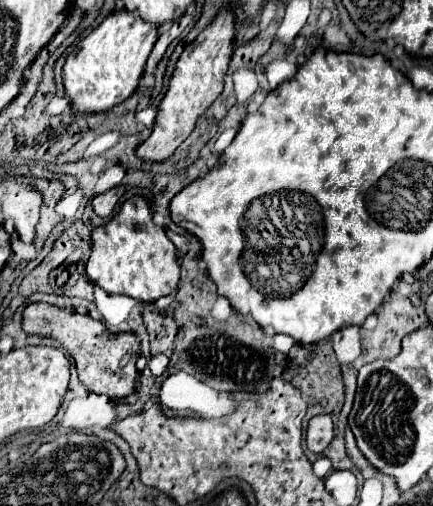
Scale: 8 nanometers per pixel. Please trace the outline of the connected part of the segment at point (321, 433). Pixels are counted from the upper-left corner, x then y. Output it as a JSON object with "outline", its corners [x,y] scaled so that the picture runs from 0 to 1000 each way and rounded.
{"outline":[[[741,818],[741,822],[718,826],[709,842],[709,862],[704,862],[709,885],[727,897],[741,897],[760,881],[764,870],[769,870],[764,818]]]}

